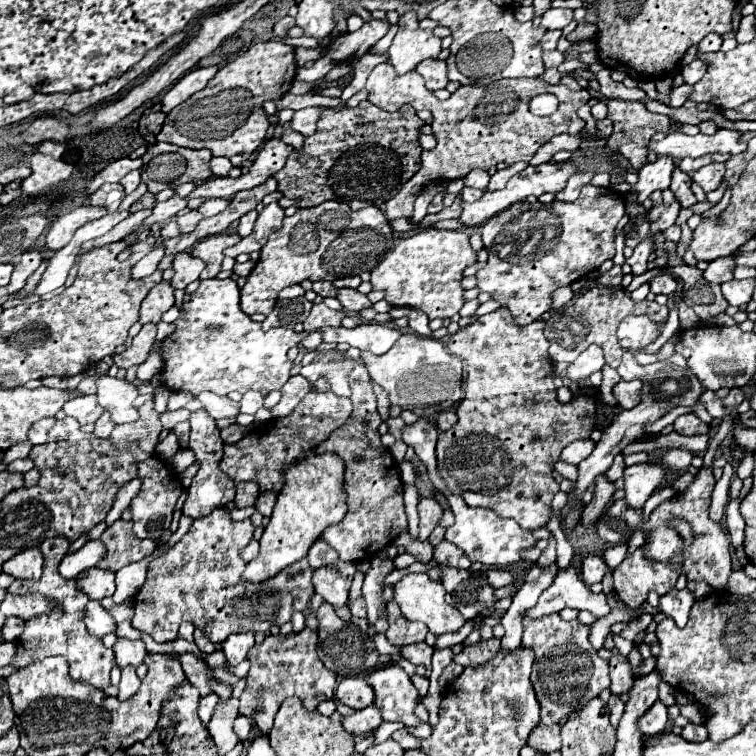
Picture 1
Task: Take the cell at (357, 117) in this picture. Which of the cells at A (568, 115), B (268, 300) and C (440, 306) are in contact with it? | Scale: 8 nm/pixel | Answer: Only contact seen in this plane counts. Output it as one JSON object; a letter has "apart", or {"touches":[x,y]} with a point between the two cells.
{"A":{"touches":[392,110]},"B":{"touches":[339,201]},"C":"apart"}

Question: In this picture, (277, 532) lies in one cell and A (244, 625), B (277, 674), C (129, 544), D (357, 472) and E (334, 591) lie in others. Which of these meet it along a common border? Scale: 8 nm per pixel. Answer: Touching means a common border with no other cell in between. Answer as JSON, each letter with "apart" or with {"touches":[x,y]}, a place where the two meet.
{"A":{"touches":[271,577]},"B":"apart","C":"apart","D":{"touches":[344,487]},"E":"apart"}

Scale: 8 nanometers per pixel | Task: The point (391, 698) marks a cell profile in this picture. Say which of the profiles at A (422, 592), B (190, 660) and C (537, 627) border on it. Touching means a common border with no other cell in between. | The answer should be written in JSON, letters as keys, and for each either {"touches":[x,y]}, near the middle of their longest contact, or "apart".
{"A":"apart","B":"apart","C":"apart"}

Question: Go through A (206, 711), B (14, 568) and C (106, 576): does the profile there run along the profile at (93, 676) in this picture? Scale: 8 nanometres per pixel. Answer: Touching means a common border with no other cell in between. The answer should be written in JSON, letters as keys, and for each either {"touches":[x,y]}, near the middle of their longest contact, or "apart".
{"A":"apart","B":{"touches":[41,569]},"C":{"touches":[82,589]}}

